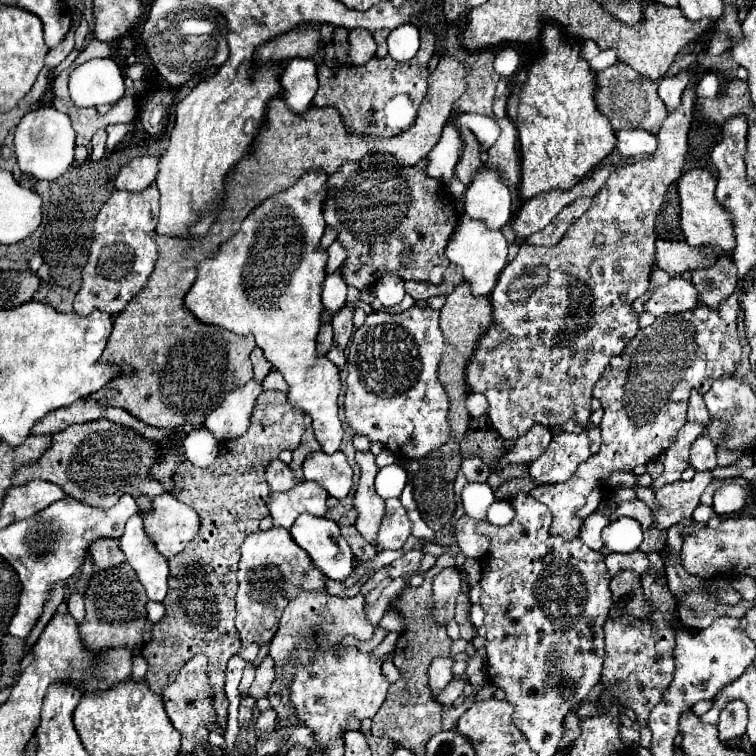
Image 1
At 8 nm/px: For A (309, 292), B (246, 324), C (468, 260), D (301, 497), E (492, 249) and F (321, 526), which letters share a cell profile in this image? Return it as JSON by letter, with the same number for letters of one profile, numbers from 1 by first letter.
{"A":1,"B":1,"C":2,"D":3,"E":2,"F":4}

